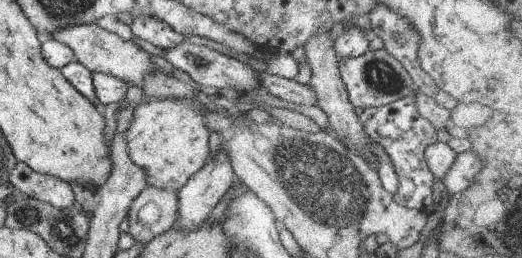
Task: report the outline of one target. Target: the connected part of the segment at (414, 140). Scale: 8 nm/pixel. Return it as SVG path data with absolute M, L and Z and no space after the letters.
M409 93L383 106L364 108L358 115L358 121L369 139L379 143L390 158L398 181L396 191L391 194L394 203L421 212L428 211L433 203L434 177L426 167L423 153L437 140L432 124L418 113L415 96Z

